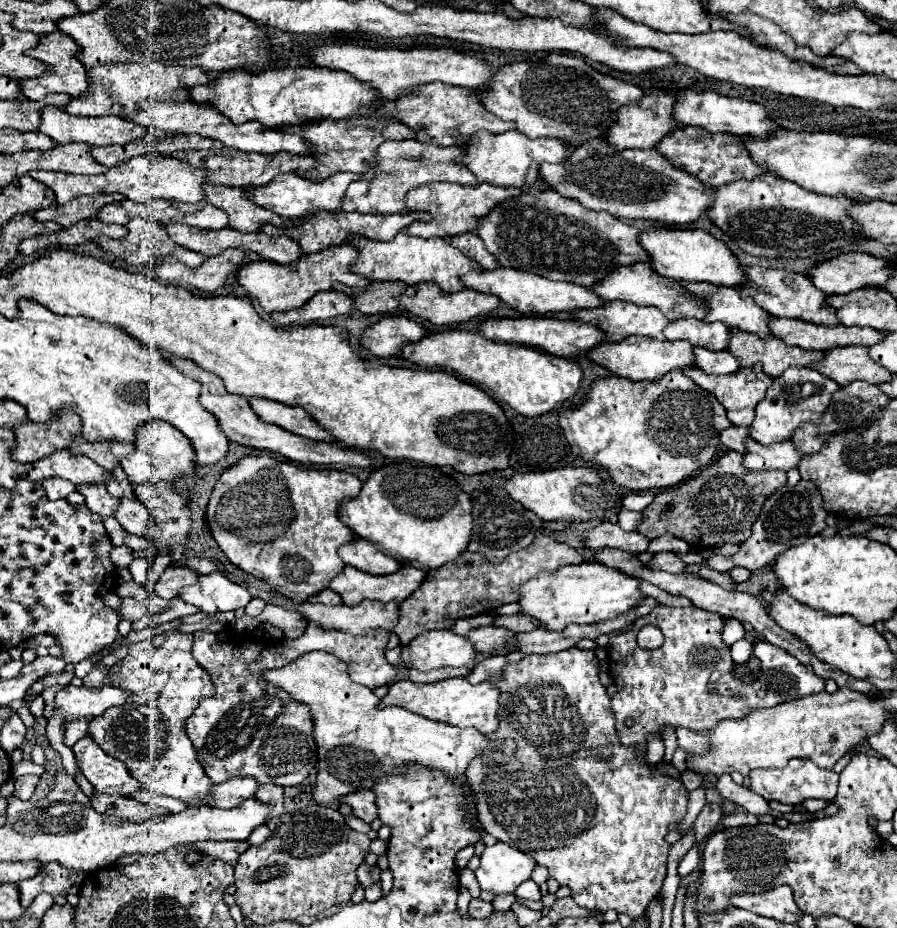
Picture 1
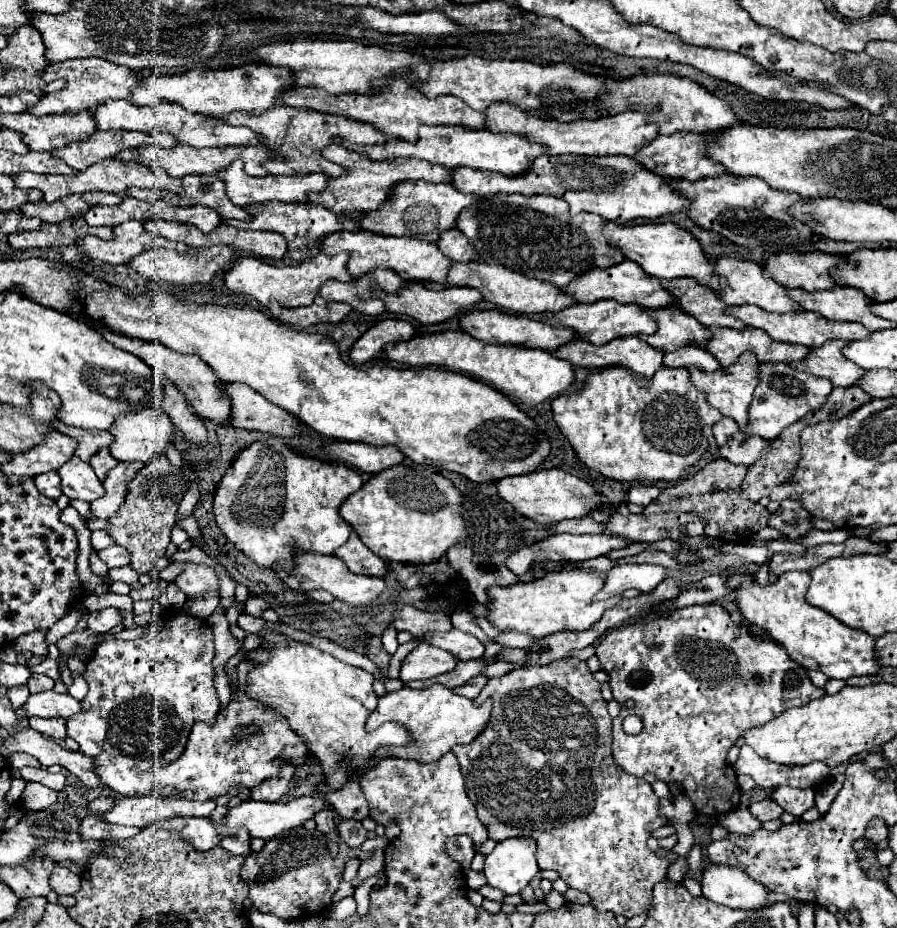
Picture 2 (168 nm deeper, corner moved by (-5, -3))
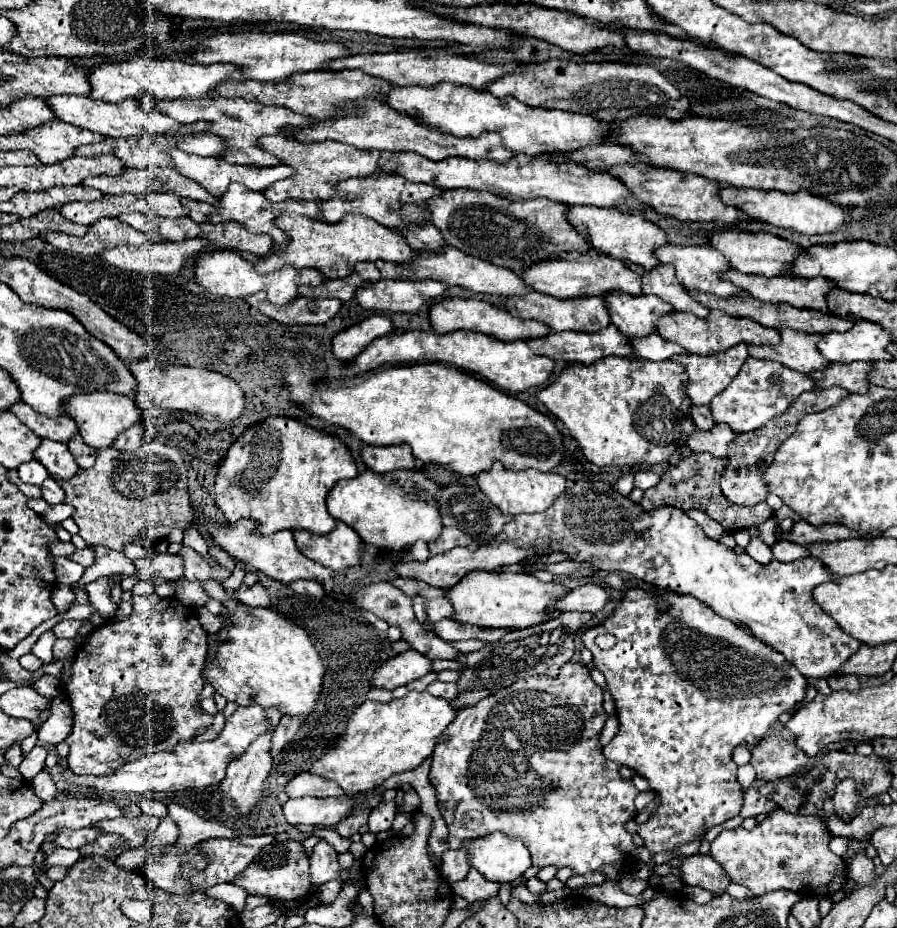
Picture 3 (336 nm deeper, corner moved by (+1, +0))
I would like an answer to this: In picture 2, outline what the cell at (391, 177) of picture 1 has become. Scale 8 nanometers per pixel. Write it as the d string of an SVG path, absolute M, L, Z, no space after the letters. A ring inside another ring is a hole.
M331 144L331 148L325 148L323 156L329 158L331 162L335 162L335 164L341 164L341 166L349 168L349 172L345 176L329 178L327 188L323 192L309 194L311 202L317 202L317 204L329 208L331 212L347 212L347 214L351 214L355 210L361 210L361 212L377 210L389 200L389 194L393 192L393 188L399 182L415 182L415 180L451 182L453 180L453 170L429 164L425 160L409 158L409 160L397 160L397 162L389 162L387 164L387 162L381 162L381 160L369 160L365 154L349 150L349 148L341 146L341 144Z

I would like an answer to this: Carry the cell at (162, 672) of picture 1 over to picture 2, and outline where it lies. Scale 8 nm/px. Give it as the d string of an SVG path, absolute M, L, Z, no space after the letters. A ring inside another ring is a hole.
M177 612L173 616L157 616L155 622L151 624L147 636L139 638L139 640L131 640L131 642L121 642L121 640L107 640L103 644L97 646L97 650L93 652L93 656L89 658L87 662L87 672L85 672L85 680L89 684L89 692L87 696L83 698L83 706L85 706L85 712L73 716L69 722L67 722L67 734L79 742L79 750L87 756L93 756L95 758L95 772L99 774L101 782L105 786L109 786L111 790L123 794L123 796L139 796L139 794L151 794L153 792L153 766L159 758L163 758L167 754L167 762L175 760L175 752L183 752L185 744L187 744L187 736L191 732L191 726L193 722L201 721L206 724L213 724L215 722L215 714L219 712L219 696L217 696L217 690L215 690L215 672L213 672L213 666L211 666L211 660L213 660L215 652L213 652L213 632L209 628L209 624L201 618L193 618L191 614L187 612Z

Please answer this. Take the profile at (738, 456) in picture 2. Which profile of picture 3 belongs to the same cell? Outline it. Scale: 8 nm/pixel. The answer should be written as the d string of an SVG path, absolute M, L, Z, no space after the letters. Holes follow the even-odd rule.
M715 425L715 429L701 431L695 429L687 439L687 447L691 451L707 451L715 457L725 457L729 451L729 443L735 439L735 433L729 425Z

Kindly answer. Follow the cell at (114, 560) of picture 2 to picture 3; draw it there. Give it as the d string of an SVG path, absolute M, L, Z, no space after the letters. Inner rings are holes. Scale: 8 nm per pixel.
M85 547L85 549L75 549L75 553L71 553L67 559L83 565L83 567L89 567L95 563L95 553L91 547Z

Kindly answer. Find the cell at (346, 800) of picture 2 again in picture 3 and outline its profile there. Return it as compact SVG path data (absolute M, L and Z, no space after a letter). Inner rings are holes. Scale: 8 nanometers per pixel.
M299 773L299 775L295 775L287 783L285 793L291 799L305 797L305 795L311 795L311 797L339 797L339 795L343 795L343 791L339 789L339 785L335 785L333 781L325 781L321 777L315 777L311 773Z

